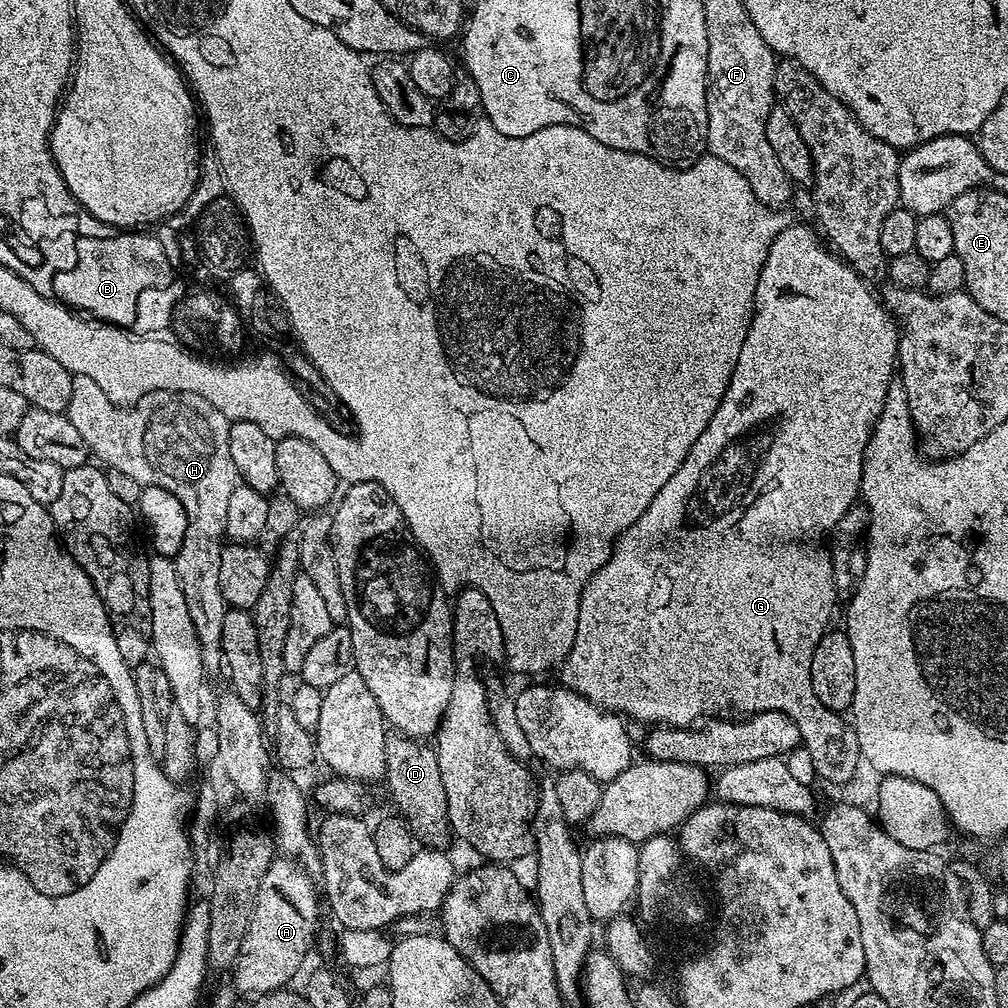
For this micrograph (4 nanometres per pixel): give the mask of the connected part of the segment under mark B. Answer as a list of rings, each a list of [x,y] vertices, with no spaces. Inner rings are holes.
[[[142,230],[142,238],[130,242],[130,266],[126,266],[126,242],[118,238],[118,250],[112,248],[74,248],[73,264],[57,272],[53,276],[52,293],[61,305],[67,306],[77,313],[87,314],[97,321],[111,324],[117,328],[125,330],[131,329],[136,323],[136,306],[138,294],[142,290],[151,288],[167,288],[173,283],[172,280],[172,260],[168,257],[168,252],[164,249],[164,244],[158,237]],[[92,258],[102,260],[94,262]],[[88,266],[88,268],[82,268]],[[94,266],[100,268],[94,268]]]

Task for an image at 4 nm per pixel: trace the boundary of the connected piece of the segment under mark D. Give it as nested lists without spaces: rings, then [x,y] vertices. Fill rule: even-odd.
[[[395,730],[386,738],[386,770],[384,780],[388,792],[396,803],[395,811],[403,816],[408,829],[425,849],[440,850],[445,847],[450,829],[446,790],[442,786],[442,770],[438,770],[438,758],[431,743],[414,736],[405,736]]]

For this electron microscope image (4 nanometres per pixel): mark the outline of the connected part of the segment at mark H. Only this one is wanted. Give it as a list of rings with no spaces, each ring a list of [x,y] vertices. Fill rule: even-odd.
[[[85,376],[72,378],[72,393],[66,415],[70,422],[74,422],[78,434],[82,434],[82,442],[86,442],[89,453],[101,465],[107,466],[113,472],[130,474],[130,478],[134,478],[134,482],[138,482],[141,486],[162,486],[162,490],[174,494],[174,498],[182,502],[182,510],[186,510],[188,525],[186,538],[174,558],[178,578],[182,582],[182,594],[186,598],[186,610],[190,614],[190,622],[194,622],[194,630],[198,634],[204,667],[208,670],[218,666],[220,668],[223,661],[223,652],[220,649],[222,624],[229,607],[222,598],[218,570],[220,550],[226,543],[224,534],[226,509],[230,503],[230,494],[238,483],[234,458],[230,458],[228,437],[230,422],[218,410],[214,410],[214,406],[210,406],[206,398],[189,392],[158,390],[146,394],[137,404],[121,406],[110,402],[110,398],[106,398],[106,393],[91,378]]]

